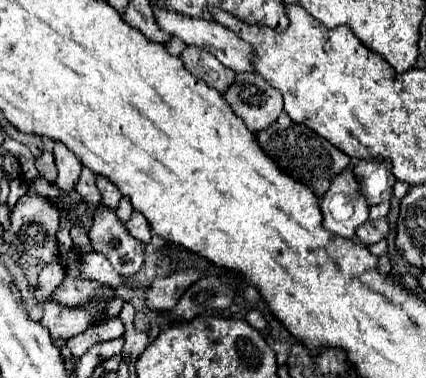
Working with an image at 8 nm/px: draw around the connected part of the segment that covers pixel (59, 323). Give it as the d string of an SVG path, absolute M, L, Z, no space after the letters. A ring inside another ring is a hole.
M46 300L44 302L44 316L40 324L44 324L52 338L68 340L80 332L84 332L90 324L92 318L96 318L96 310L100 310L100 304L86 306L86 310L60 310L56 302Z

